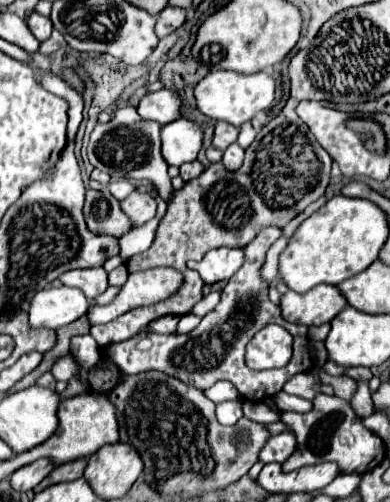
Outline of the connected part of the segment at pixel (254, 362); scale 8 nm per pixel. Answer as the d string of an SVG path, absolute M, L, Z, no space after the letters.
M266 325L246 345L246 365L254 371L288 365L292 357L292 335L280 325Z

